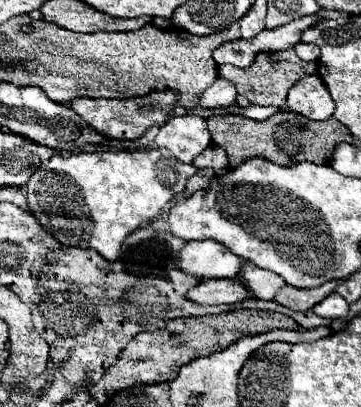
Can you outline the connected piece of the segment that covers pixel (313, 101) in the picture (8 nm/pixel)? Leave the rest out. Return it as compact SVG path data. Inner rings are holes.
M317 74L301 78L289 90L287 106L293 112L299 112L311 120L327 120L327 118L331 118L331 114L335 110L329 90L325 88L323 80Z

